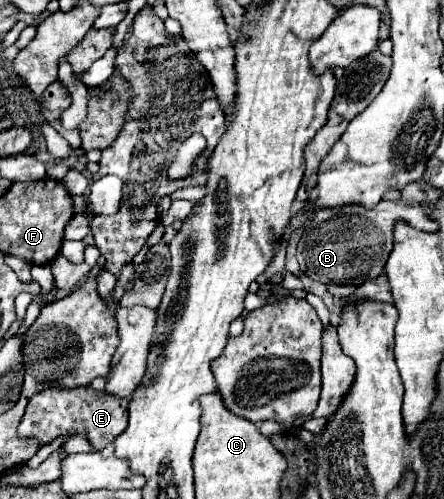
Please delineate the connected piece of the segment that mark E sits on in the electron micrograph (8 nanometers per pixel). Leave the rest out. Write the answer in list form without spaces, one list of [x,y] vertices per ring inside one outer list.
[[[79,388],[73,392],[67,390],[43,390],[31,398],[27,404],[25,416],[17,428],[19,438],[35,438],[39,446],[53,442],[55,438],[71,438],[83,436],[89,440],[95,452],[103,450],[111,444],[123,430],[127,428],[127,400],[111,398],[103,392],[95,392],[91,388]]]

